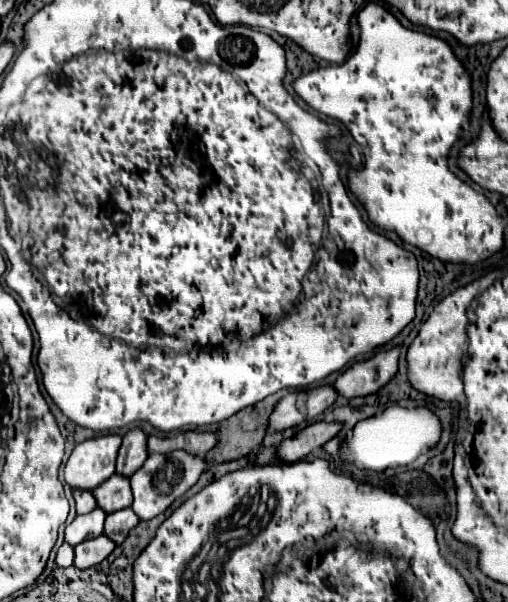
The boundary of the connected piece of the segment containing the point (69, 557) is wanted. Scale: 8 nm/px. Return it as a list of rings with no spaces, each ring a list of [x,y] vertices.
[[[62,543],[56,555],[56,565],[60,567],[70,567],[74,563],[74,547],[70,543]]]

